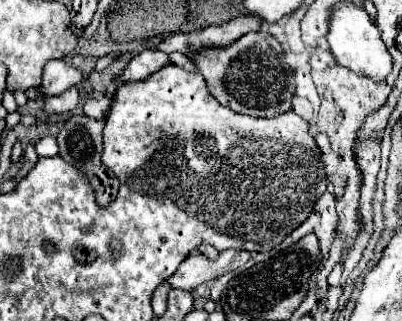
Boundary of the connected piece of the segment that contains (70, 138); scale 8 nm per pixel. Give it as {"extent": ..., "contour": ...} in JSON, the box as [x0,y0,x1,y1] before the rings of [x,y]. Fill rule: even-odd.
{"extent":[57,116,119,206],"contour":[[[71,116],[67,122],[65,122],[65,128],[61,128],[59,136],[57,136],[57,144],[59,144],[59,156],[63,160],[67,160],[69,164],[77,166],[89,180],[91,188],[95,190],[95,196],[97,196],[97,202],[101,206],[107,206],[115,194],[117,194],[117,188],[119,188],[119,180],[115,178],[115,174],[111,170],[107,170],[101,162],[101,154],[103,154],[103,140],[101,140],[101,132],[103,132],[103,122],[99,120],[93,120],[89,116]]]}

